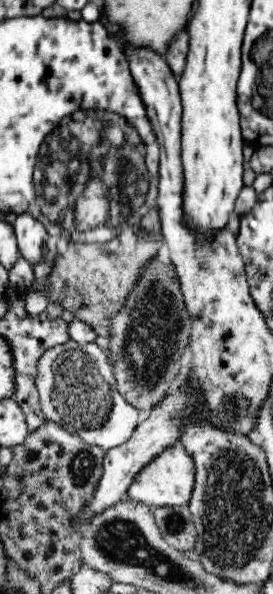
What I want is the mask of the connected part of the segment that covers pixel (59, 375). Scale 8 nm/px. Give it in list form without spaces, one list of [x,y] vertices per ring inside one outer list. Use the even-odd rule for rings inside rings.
[[[69,339],[65,344],[58,344],[53,348],[47,349],[41,356],[40,361],[37,363],[37,376],[36,376],[36,387],[38,388],[38,393],[40,396],[40,406],[43,410],[45,417],[48,420],[57,422],[61,427],[64,427],[65,430],[68,430],[74,434],[77,434],[85,443],[89,445],[97,446],[99,449],[103,450],[104,453],[107,451],[125,444],[129,438],[131,438],[135,428],[138,426],[139,422],[139,411],[135,407],[129,405],[129,403],[118,393],[117,383],[113,374],[112,366],[108,361],[107,355],[105,352],[95,343],[88,342],[87,344],[79,344],[74,340]]]

